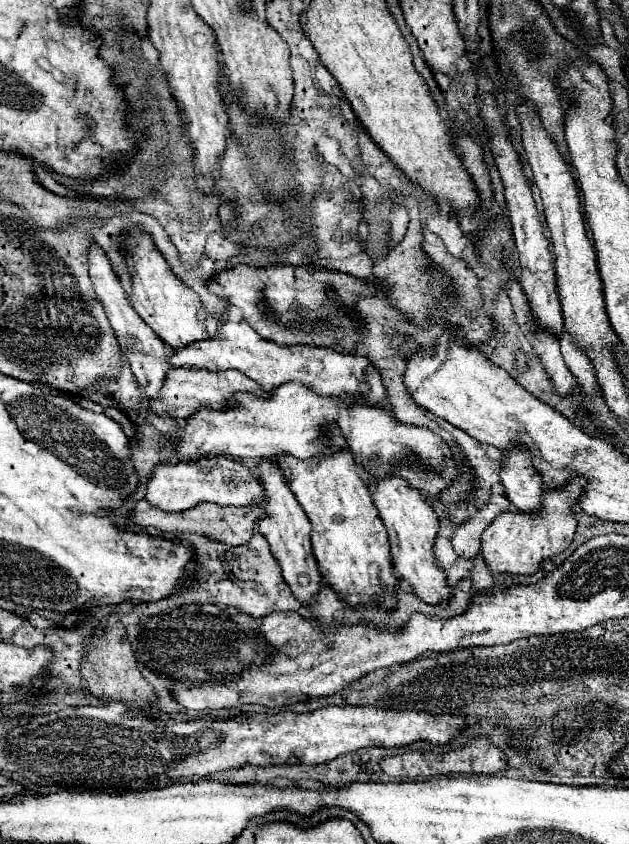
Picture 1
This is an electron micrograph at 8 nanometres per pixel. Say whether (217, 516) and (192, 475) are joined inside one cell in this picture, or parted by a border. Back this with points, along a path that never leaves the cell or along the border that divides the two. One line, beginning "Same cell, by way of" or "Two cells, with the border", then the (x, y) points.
Two cells, with the border (168, 511), (187, 511), (187, 509), (198, 507), (201, 503), (206, 502), (216, 503), (220, 506), (229, 507), (253, 506)

